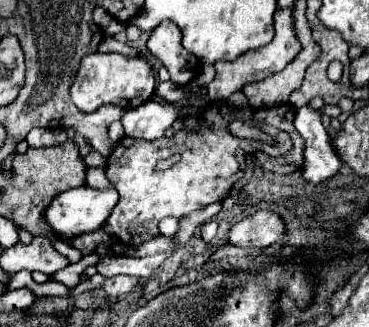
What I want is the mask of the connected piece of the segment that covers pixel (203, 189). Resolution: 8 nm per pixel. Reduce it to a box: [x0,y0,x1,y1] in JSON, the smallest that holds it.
[104,100,292,246]

